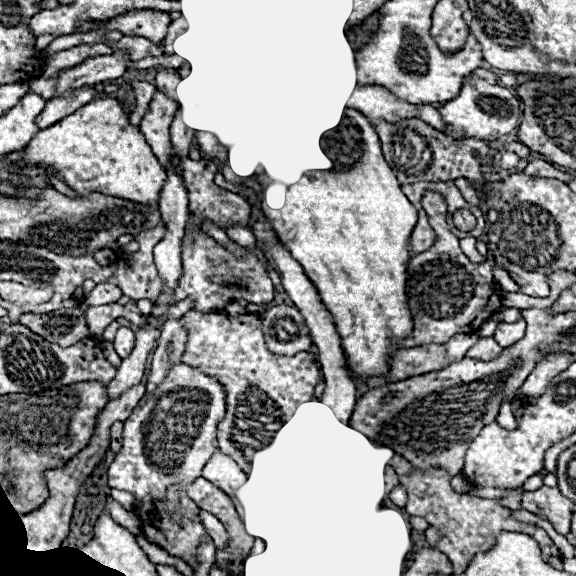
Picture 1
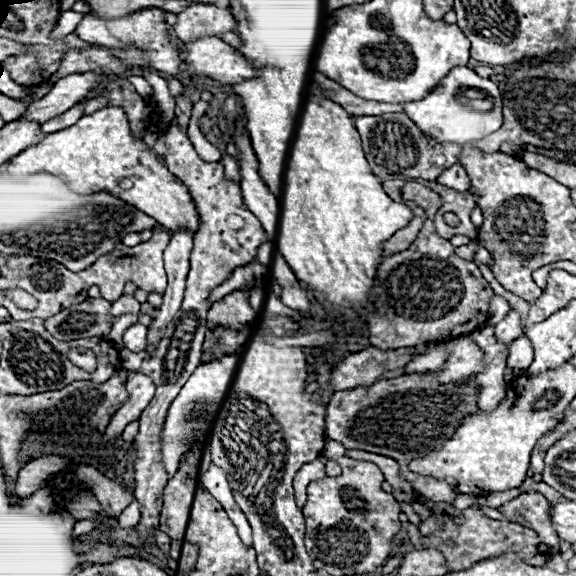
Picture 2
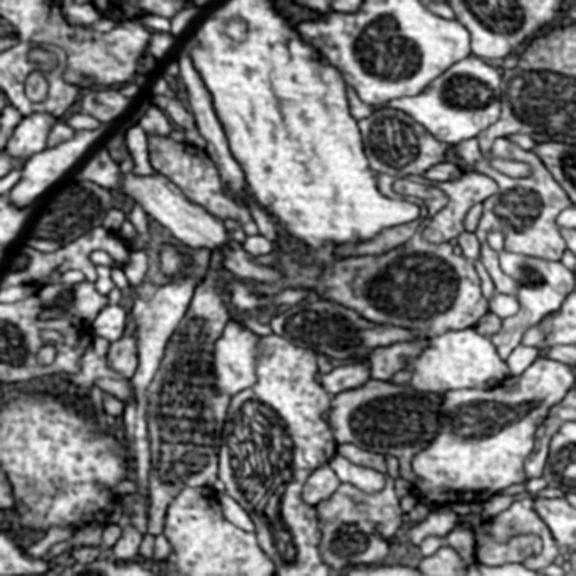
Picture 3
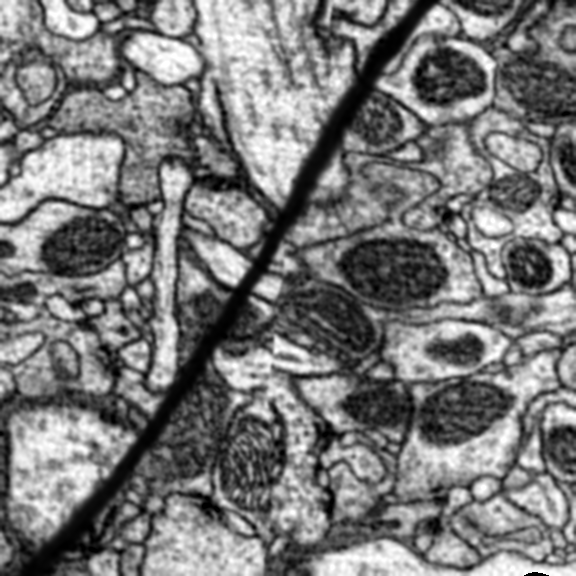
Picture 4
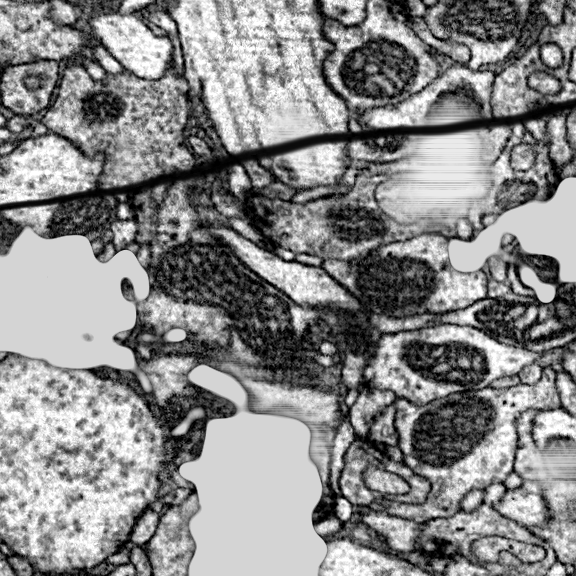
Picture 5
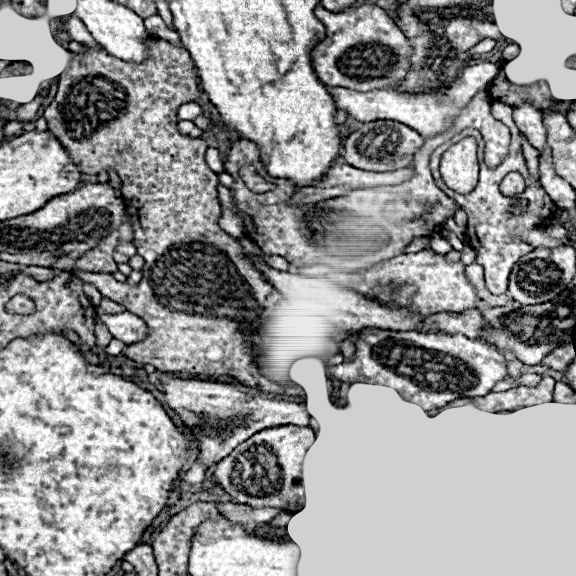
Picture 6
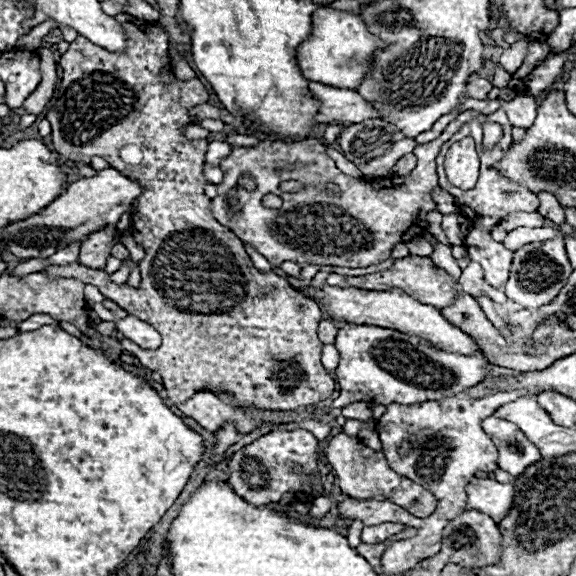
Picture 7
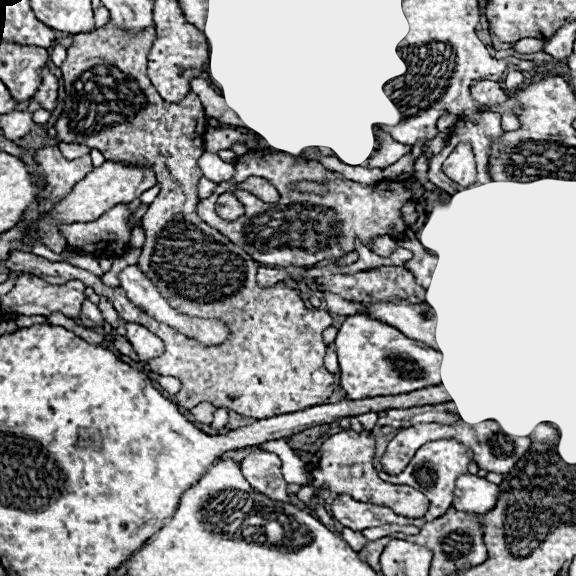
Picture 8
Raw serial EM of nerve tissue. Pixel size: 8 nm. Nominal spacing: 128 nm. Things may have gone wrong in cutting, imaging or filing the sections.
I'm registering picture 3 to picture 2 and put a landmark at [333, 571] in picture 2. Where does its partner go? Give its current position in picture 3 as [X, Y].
[342, 571]

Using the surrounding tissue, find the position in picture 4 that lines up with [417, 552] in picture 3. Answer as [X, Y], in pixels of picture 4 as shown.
[412, 538]

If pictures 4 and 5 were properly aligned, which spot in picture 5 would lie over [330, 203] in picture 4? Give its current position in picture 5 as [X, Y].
[351, 221]

